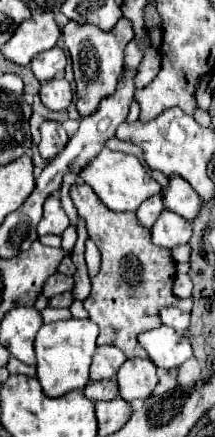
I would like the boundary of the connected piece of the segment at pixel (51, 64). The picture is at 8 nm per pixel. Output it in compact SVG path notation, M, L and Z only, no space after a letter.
M53 47L41 55L35 55L33 57L33 63L31 63L31 71L35 73L35 77L43 83L43 81L49 81L53 77L59 77L63 75L63 69L65 69L65 53L61 47Z

